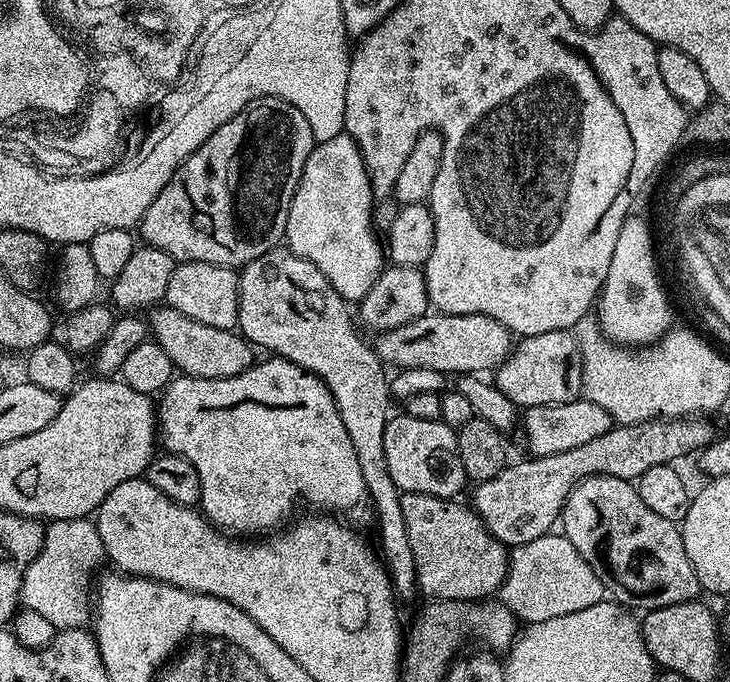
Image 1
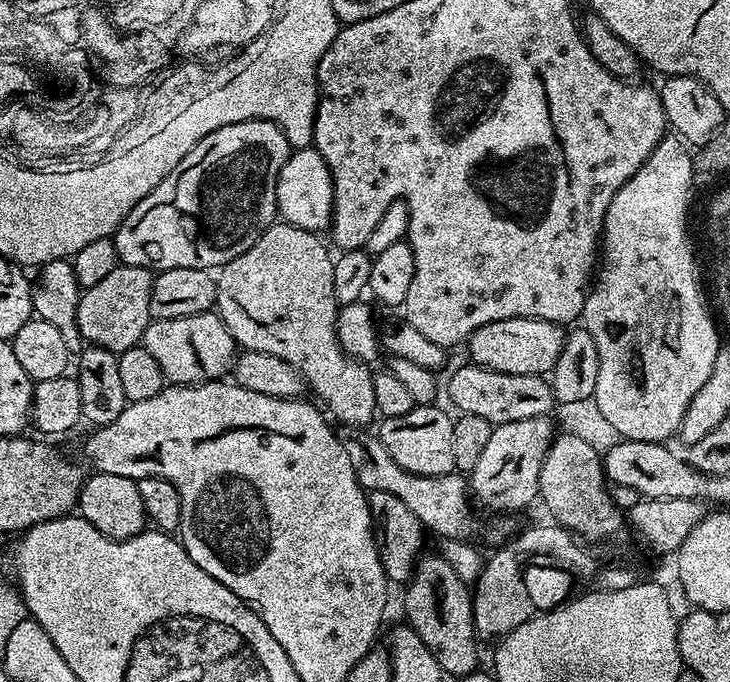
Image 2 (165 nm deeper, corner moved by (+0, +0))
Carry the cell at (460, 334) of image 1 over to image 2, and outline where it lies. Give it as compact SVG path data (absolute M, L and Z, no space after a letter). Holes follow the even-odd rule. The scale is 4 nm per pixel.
M502 318L498 322L490 322L468 337L466 349L470 355L471 363L480 364L483 368L493 368L502 374L530 374L531 376L544 376L551 373L552 367L558 362L558 358L564 349L565 329L561 325L549 320L538 318Z

